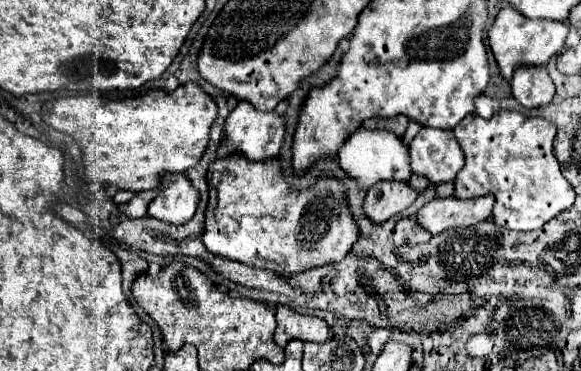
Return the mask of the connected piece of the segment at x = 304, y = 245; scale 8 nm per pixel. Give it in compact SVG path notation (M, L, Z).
M229 155L225 165L209 165L209 205L205 211L205 247L227 259L271 269L281 275L291 275L303 269L321 267L333 261L341 261L359 239L359 227L351 215L347 191L337 177L323 177L323 183L315 183L309 189L291 191L281 171L281 159L249 161L243 155Z

